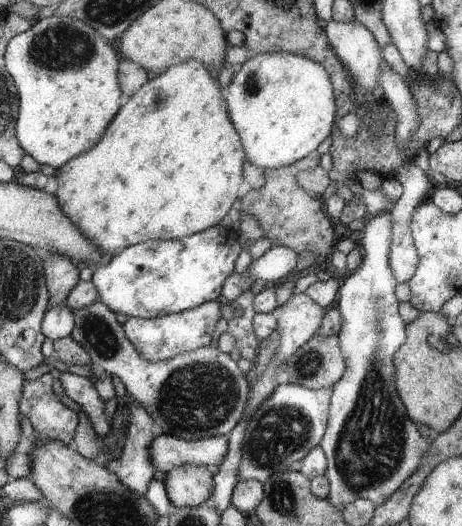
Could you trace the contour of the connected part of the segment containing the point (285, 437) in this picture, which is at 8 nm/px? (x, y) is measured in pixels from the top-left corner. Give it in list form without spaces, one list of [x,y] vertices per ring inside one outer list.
[[[282,380],[276,390],[260,402],[252,412],[242,442],[242,460],[238,470],[238,482],[258,480],[266,482],[272,474],[288,472],[288,466],[296,460],[304,460],[314,450],[328,430],[332,388],[304,388],[300,384],[288,384]]]

